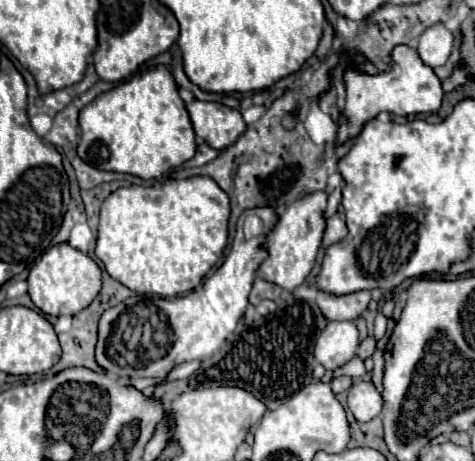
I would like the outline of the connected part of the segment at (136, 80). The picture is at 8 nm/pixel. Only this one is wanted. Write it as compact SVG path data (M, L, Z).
M164 65L138 71L114 89L98 95L82 109L80 129L78 155L82 161L102 171L128 173L140 179L160 177L196 153L196 137L188 111L178 95L172 73Z

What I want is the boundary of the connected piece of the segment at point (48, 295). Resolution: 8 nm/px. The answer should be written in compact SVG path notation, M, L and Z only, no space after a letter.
M58 243L50 247L30 269L28 293L34 305L46 315L58 317L62 309L66 315L76 315L100 293L100 267L86 253L70 247L68 243Z

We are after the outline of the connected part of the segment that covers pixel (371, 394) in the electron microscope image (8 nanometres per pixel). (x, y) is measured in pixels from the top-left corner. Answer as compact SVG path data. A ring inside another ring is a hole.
M354 383L348 391L348 409L354 413L356 421L372 421L382 411L382 395L376 391L374 383Z

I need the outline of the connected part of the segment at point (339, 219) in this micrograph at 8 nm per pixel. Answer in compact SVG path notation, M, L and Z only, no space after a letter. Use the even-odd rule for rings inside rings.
M334 213L328 221L326 221L326 231L324 231L324 247L330 247L334 243L338 243L342 237L346 237L348 229L346 229L346 221L342 213Z

